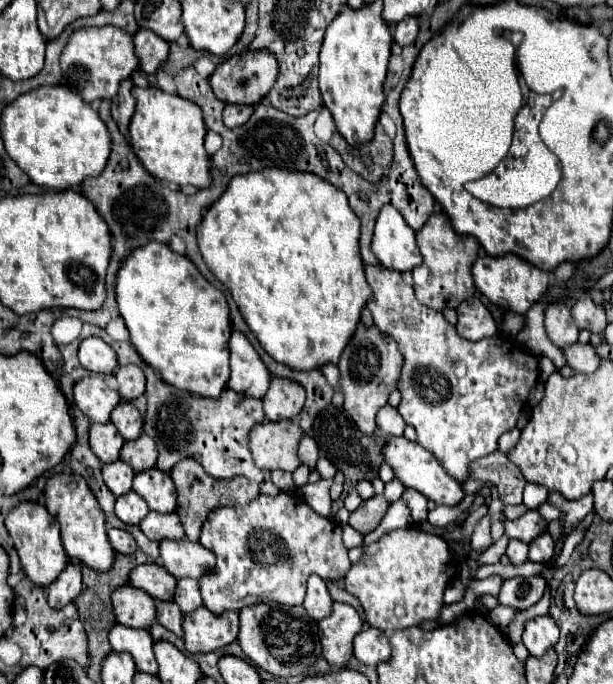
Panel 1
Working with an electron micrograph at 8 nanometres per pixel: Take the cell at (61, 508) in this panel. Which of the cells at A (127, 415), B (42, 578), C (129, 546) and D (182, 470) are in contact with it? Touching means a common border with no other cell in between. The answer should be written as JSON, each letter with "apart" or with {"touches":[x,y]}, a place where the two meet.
{"A":"apart","B":{"touches":[59,531]},"C":{"touches":[109,542]},"D":"apart"}

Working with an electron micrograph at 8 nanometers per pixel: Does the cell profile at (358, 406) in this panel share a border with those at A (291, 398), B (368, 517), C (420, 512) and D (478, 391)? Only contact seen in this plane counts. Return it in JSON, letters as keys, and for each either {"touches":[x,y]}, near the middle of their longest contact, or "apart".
{"A":"apart","B":"apart","C":"apart","D":{"touches":[397,349]}}

